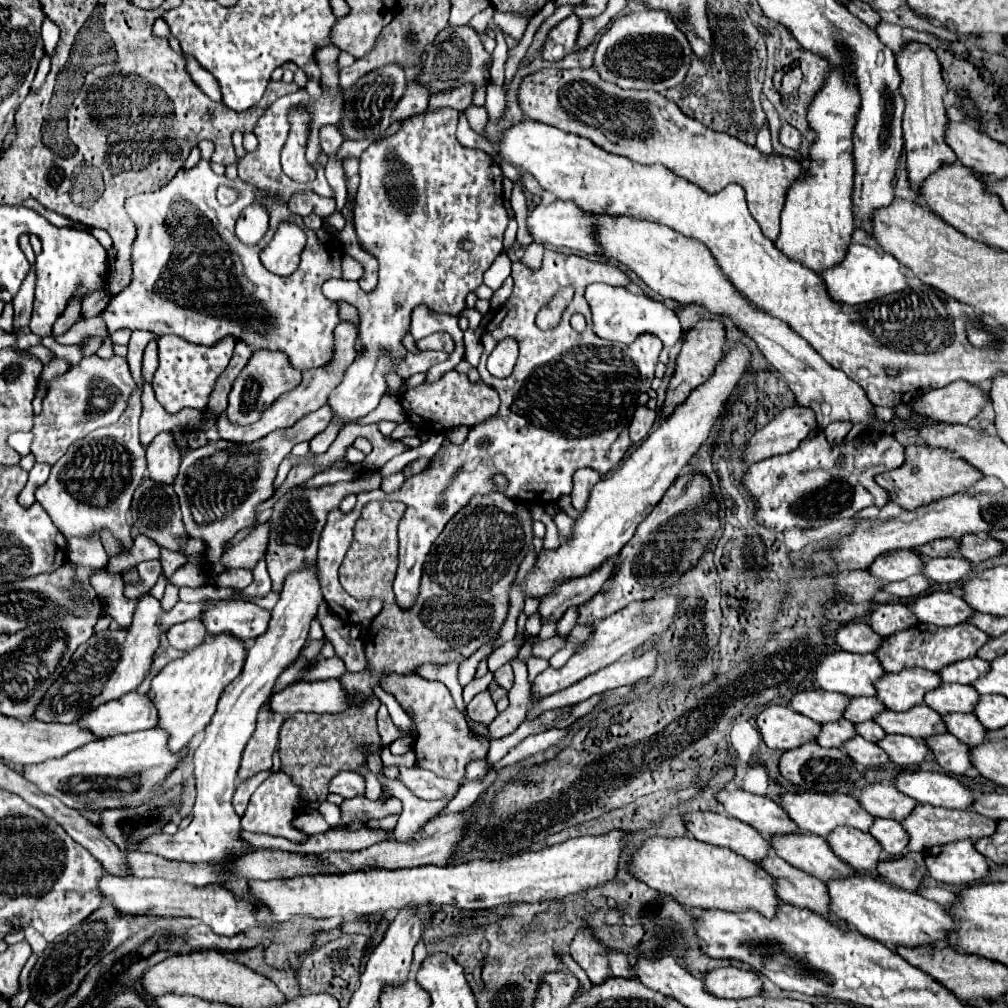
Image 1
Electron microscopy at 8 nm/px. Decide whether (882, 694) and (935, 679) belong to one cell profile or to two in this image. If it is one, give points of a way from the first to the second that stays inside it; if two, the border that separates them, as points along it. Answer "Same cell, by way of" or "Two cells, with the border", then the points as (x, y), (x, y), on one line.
Same cell, by way of (897, 700), (902, 684)

